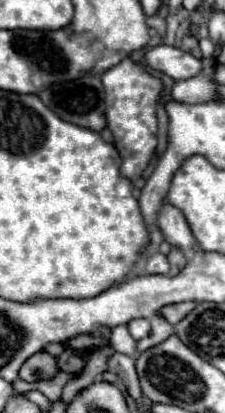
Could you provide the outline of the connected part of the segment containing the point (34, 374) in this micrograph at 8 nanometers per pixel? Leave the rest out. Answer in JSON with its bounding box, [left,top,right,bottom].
[20,351,58,381]

